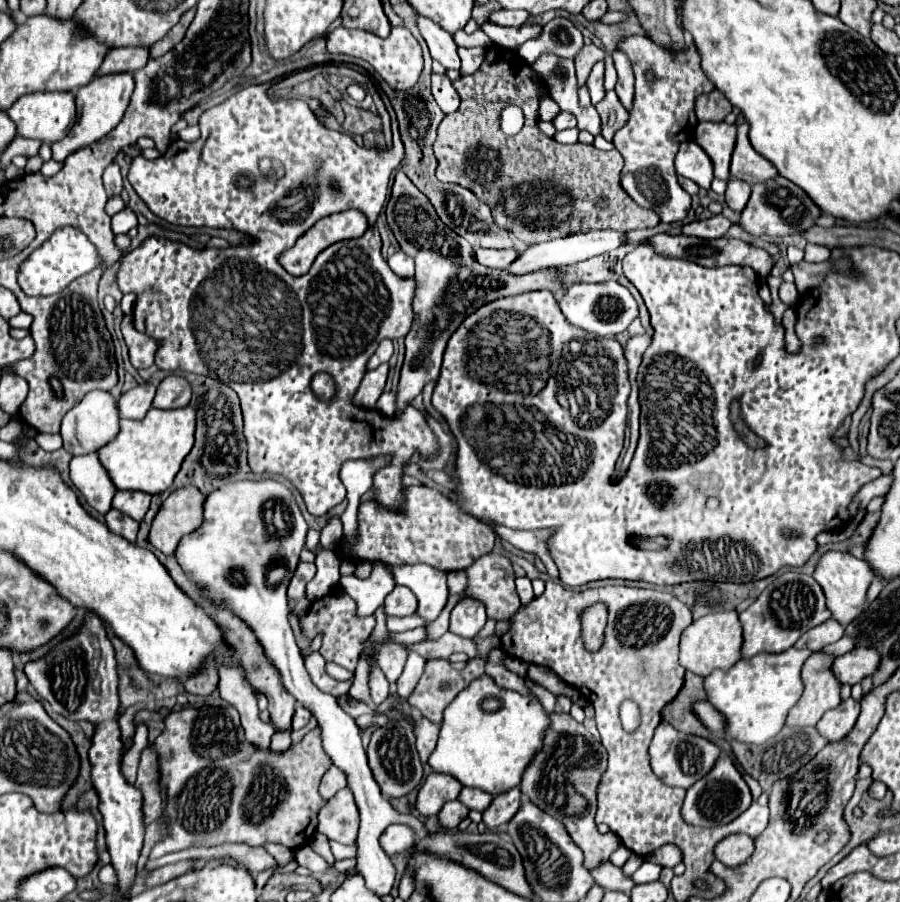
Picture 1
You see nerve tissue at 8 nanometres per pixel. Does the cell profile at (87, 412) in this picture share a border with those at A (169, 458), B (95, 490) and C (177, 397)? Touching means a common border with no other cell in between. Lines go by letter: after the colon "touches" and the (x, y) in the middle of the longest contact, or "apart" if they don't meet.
A: touches (112, 439)
B: touches (84, 454)
C: apart

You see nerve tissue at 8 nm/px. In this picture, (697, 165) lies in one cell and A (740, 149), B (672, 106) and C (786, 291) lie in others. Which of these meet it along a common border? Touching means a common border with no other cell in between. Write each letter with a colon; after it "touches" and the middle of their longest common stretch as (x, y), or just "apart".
A: apart
B: touches (676, 153)
C: apart

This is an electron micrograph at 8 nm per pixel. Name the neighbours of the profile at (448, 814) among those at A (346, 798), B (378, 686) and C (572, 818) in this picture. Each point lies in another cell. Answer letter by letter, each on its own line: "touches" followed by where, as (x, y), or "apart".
A: apart
B: apart
C: apart

